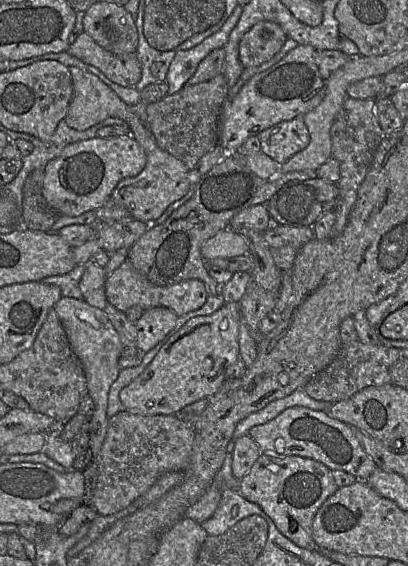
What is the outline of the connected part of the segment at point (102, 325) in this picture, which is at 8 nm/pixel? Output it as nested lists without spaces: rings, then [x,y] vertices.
[[[70,297],[60,298],[54,305],[69,344],[81,363],[87,382],[87,392],[94,402],[94,410],[89,417],[89,448],[91,456],[96,456],[104,443],[109,425],[107,416],[108,394],[111,385],[118,378],[121,356],[121,342],[118,333],[109,321],[106,313],[90,306],[83,300]]]

